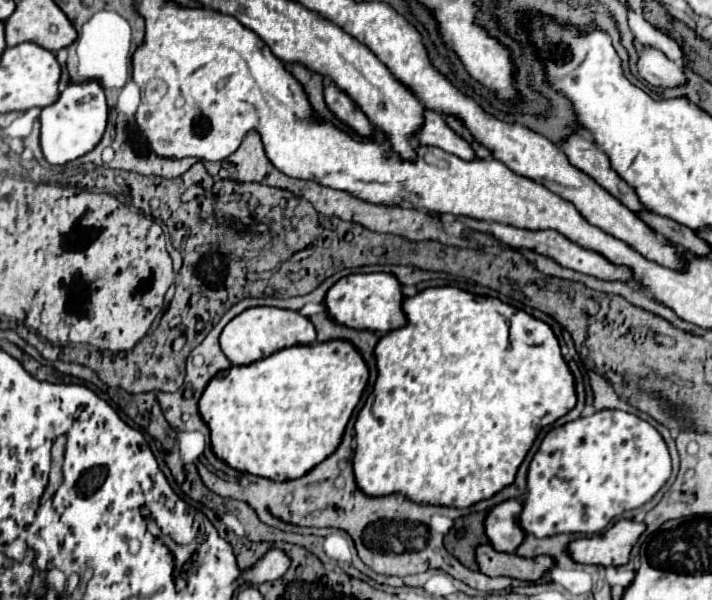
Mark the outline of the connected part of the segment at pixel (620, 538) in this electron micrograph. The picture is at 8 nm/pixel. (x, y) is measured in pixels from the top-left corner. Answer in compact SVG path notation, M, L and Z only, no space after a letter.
M620 519L604 535L592 535L574 539L568 547L570 555L578 563L588 565L626 565L630 551L636 545L638 537L646 531L644 523L630 519Z

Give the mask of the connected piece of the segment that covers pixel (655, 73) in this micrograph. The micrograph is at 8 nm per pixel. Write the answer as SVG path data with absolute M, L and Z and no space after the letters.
M640 47L638 71L650 85L656 87L676 87L686 81L682 67L654 47Z

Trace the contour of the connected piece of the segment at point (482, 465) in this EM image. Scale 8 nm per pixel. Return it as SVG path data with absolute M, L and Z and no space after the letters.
M356 273L356 275L348 275L342 277L328 293L326 293L326 309L332 315L332 319L340 325L352 327L352 329L368 329L374 333L388 333L384 335L378 345L376 345L376 365L378 365L378 379L374 385L374 393L372 393L372 407L368 411L368 401L366 405L360 409L358 417L356 417L356 451L354 451L354 475L356 475L356 483L358 487L368 493L368 495L392 495L392 493L402 493L408 499L412 499L414 503L428 503L428 505L448 505L448 507L470 507L478 501L490 499L492 495L496 495L500 489L508 487L514 483L516 471L520 467L520 463L524 461L526 453L530 451L530 447L534 445L538 433L542 427L554 423L556 419L560 419L562 415L566 415L568 411L574 409L576 405L576 381L574 375L568 367L568 363L564 361L562 353L560 353L560 343L552 331L552 327L540 319L534 319L532 315L528 315L522 309L516 309L508 303L502 303L496 297L476 297L468 291L462 291L458 287L434 287L434 289L424 289L414 297L408 297L404 301L404 309L402 309L402 285L400 281L390 275L390 273Z

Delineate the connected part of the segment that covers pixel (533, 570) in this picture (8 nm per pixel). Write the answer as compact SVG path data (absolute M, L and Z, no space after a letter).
M480 545L476 549L476 561L480 571L488 577L504 575L522 581L538 581L554 565L552 557L542 555L534 559L524 559L516 553L500 553L492 545Z

